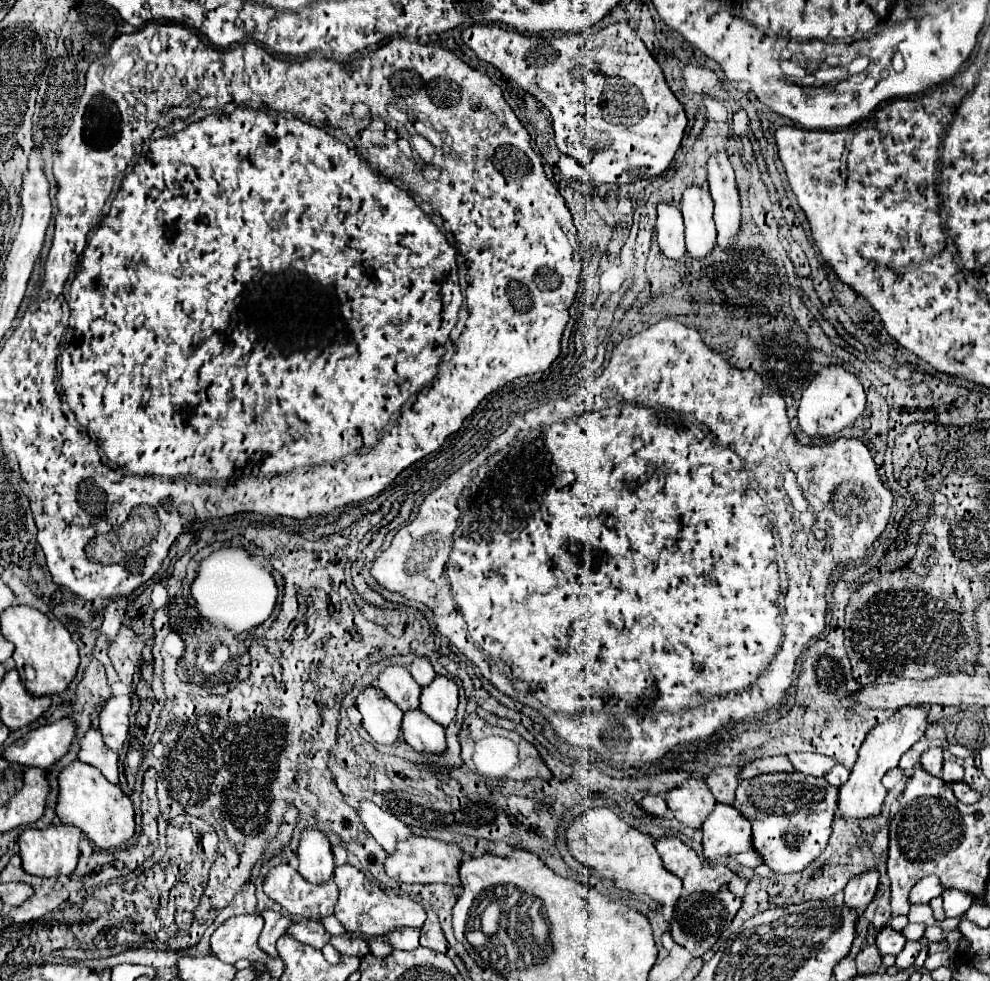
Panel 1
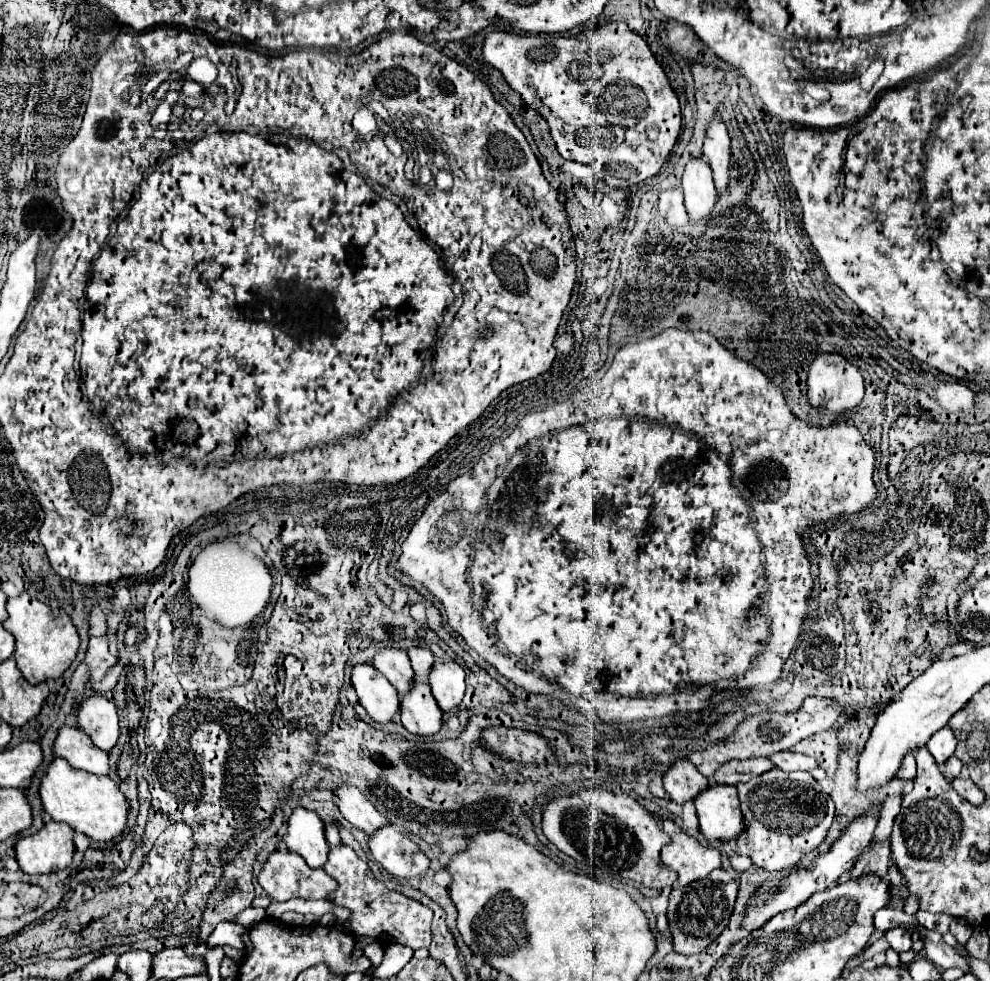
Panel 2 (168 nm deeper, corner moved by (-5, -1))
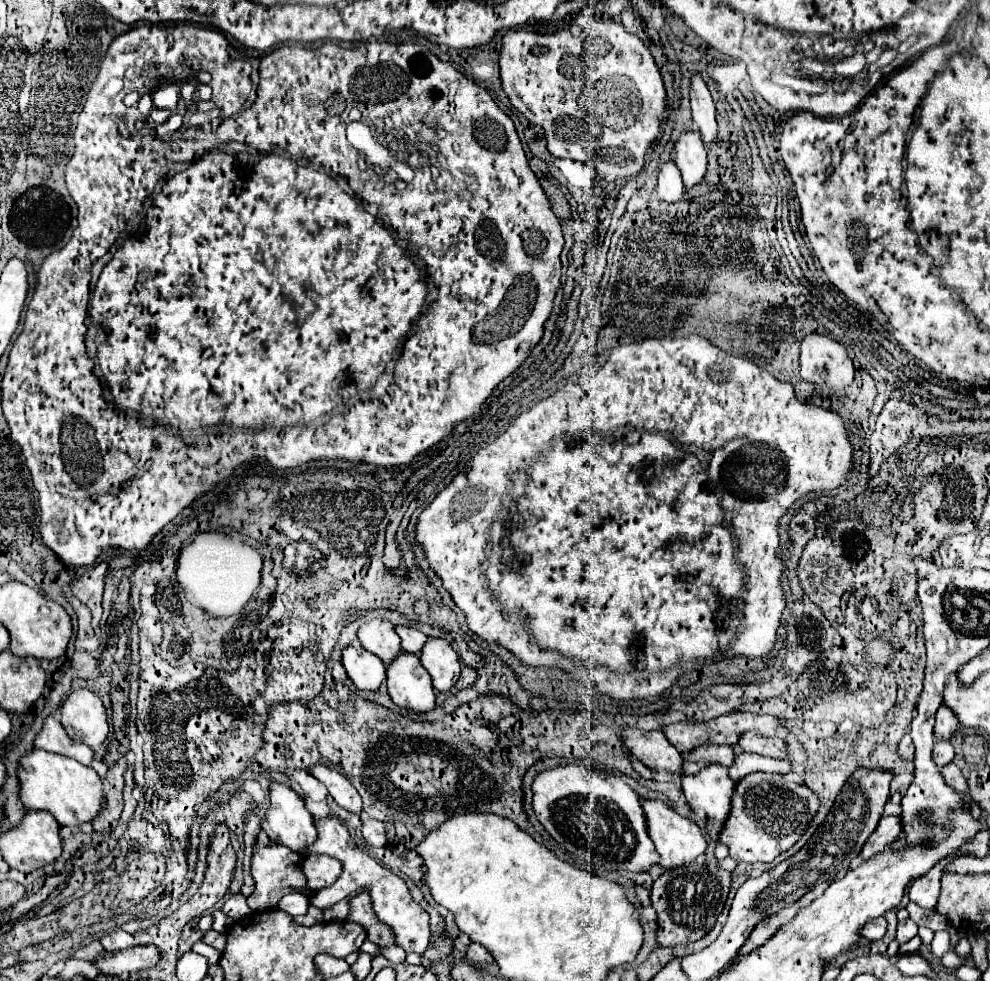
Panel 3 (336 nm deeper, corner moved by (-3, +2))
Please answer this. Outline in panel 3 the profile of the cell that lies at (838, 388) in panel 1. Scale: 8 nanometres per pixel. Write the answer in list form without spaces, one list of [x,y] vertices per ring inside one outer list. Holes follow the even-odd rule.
[[[808,334],[802,340],[800,376],[808,384],[840,392],[854,382],[854,372],[854,364],[840,342],[820,334]]]

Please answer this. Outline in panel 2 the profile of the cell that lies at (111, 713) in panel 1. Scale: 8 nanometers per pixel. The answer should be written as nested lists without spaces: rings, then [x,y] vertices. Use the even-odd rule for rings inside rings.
[[[100,693],[82,699],[76,711],[76,727],[84,731],[96,747],[110,751],[120,735],[116,705]]]

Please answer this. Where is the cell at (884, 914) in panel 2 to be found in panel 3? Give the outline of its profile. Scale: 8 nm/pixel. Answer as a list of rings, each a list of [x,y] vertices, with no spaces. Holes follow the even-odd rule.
[[[878,916],[878,918],[872,918],[864,924],[862,928],[862,936],[868,938],[868,940],[880,940],[882,934],[884,934],[884,928],[886,928],[886,918],[884,916]]]

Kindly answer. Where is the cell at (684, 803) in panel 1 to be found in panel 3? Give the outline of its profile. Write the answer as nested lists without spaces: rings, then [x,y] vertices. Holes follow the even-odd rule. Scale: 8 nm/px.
[[[624,728],[622,740],[624,740],[624,746],[630,750],[630,754],[636,760],[640,760],[642,764],[646,764],[650,770],[654,770],[654,772],[666,770],[666,772],[684,776],[684,772],[682,772],[684,758],[666,740],[662,730],[644,732],[638,728]]]

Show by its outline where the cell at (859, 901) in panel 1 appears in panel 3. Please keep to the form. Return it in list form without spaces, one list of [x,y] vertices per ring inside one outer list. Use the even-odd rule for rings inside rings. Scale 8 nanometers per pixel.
[[[882,816],[876,832],[872,832],[872,836],[868,838],[868,844],[864,844],[860,858],[870,860],[872,856],[884,852],[898,838],[900,832],[902,832],[902,828],[900,828],[898,816]]]

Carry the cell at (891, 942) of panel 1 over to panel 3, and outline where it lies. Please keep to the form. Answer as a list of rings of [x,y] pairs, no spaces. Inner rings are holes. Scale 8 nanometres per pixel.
[[[908,918],[908,920],[904,920],[904,922],[898,922],[896,940],[898,940],[900,944],[904,944],[904,942],[908,942],[910,938],[914,938],[914,936],[916,936],[916,932],[918,932],[918,926]]]

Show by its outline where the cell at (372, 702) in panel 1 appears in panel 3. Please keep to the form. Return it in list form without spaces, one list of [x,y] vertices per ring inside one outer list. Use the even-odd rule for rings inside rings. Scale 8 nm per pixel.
[[[348,646],[342,652],[342,666],[358,690],[378,692],[386,682],[386,666],[360,646]]]

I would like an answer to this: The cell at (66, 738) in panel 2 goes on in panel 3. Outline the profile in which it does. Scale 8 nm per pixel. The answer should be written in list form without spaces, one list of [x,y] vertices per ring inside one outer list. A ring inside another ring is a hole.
[[[54,716],[46,718],[42,732],[34,740],[34,746],[42,748],[42,750],[48,750],[48,752],[56,752],[56,754],[68,756],[68,758],[74,758],[74,760],[78,760],[84,766],[90,766],[92,758],[94,758],[92,748],[88,748],[86,744],[80,744],[80,742],[72,740],[66,734],[64,726]]]

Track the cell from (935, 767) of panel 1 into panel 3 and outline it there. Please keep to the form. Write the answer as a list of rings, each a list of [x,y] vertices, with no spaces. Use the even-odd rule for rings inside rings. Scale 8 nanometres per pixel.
[[[942,704],[936,712],[936,724],[934,724],[934,738],[938,742],[942,740],[950,740],[958,730],[956,724],[956,716],[952,716],[952,712],[948,712],[948,706]]]

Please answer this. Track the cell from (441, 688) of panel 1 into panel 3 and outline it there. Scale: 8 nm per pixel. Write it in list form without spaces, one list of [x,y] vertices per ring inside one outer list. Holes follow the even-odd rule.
[[[440,638],[428,640],[422,648],[420,662],[432,676],[436,692],[450,692],[452,686],[460,680],[458,654],[446,640]]]

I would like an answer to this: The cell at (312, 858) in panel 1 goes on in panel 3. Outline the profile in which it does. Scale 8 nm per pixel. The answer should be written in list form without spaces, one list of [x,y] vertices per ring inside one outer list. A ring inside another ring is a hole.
[[[278,782],[270,784],[270,808],[262,830],[274,844],[288,846],[300,854],[306,854],[318,838],[314,818],[306,810],[304,800],[292,788]]]

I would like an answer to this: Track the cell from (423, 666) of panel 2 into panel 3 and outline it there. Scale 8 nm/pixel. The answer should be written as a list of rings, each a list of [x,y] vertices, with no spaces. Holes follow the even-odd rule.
[[[396,626],[396,632],[402,638],[402,650],[416,654],[416,656],[422,652],[422,648],[428,640],[420,630],[414,630],[414,628],[408,628],[408,626]]]

